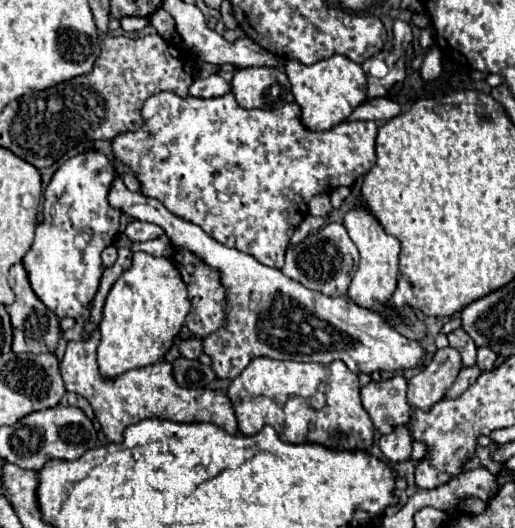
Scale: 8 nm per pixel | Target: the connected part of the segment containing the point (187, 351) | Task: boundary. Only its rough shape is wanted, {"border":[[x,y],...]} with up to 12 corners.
{"border":[[188,338],[180,344],[184,358],[196,360],[202,354],[202,340]]}

